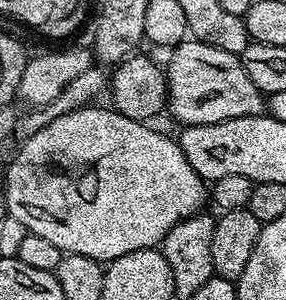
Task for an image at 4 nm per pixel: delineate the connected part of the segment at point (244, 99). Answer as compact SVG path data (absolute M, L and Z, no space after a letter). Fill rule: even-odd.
M193 37L187 38L169 52L170 64L165 64L166 96L168 98L168 115L182 127L196 125L212 125L220 121L228 121L236 117L261 115L264 111L264 96L256 85L252 85L252 77L244 73L241 58L232 53L224 53L224 49L216 49L207 43L201 43Z

